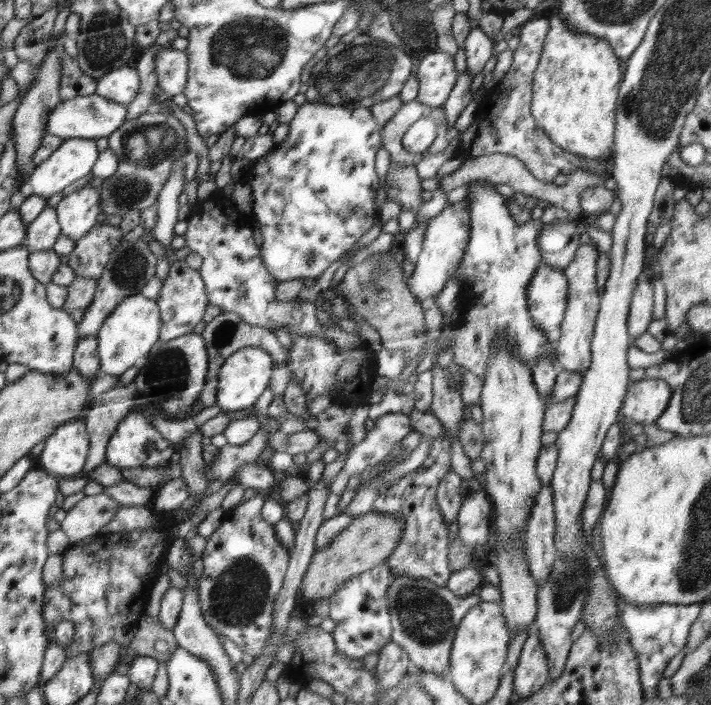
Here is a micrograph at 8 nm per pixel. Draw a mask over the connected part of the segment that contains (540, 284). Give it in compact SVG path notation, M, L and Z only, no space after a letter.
M540 265L527 286L527 308L533 325L548 334L560 326L567 305L568 281L563 269Z

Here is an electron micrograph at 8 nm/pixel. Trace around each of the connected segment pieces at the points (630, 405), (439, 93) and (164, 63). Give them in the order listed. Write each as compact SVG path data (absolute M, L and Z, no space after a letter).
M645 378L629 384L622 404L622 414L644 426L655 424L668 408L672 390L661 379Z
M439 49L429 52L420 61L417 71L417 101L435 110L442 107L458 77L453 56Z
M172 47L158 50L154 60L158 88L172 96L183 92L187 83L188 61L185 51Z

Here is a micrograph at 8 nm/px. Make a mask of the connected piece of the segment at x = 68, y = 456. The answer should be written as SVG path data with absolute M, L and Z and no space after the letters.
M85 420L68 422L45 439L40 464L59 477L79 477L88 460L88 435Z

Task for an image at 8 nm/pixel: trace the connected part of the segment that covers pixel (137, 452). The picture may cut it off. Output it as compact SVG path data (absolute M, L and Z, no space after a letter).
M132 412L110 437L105 458L106 462L119 468L137 468L144 464L150 449L166 450L169 445L169 440L152 426L150 420Z

